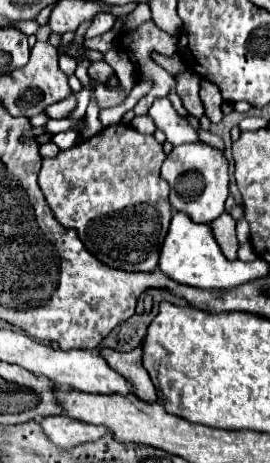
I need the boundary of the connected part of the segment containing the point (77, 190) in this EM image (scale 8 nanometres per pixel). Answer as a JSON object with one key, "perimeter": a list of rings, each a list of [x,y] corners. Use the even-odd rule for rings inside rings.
{"perimeter":[[[115,124],[53,158],[43,158],[39,186],[55,220],[75,228],[95,258],[127,272],[153,272],[173,214],[169,184],[159,176],[163,160],[163,146],[153,136]]]}

